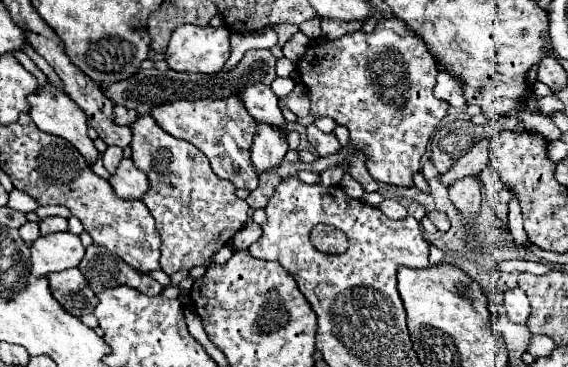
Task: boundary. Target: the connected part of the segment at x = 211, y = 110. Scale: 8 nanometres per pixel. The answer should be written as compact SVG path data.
M241 97L163 103L151 111L151 117L169 135L177 139L187 139L189 143L193 143L209 159L211 169L217 177L231 181L239 189L253 191L257 187L259 177L249 157L251 141L255 135L255 119L247 113Z

